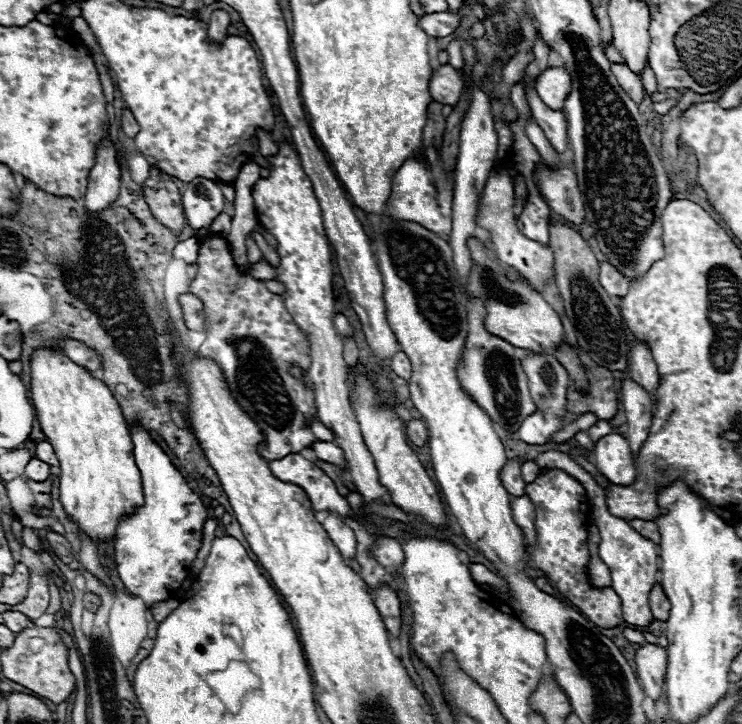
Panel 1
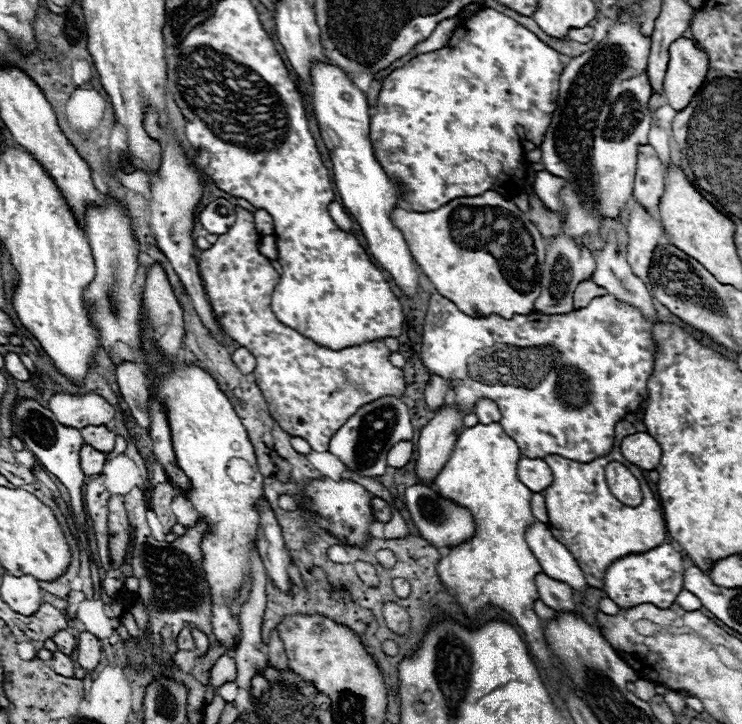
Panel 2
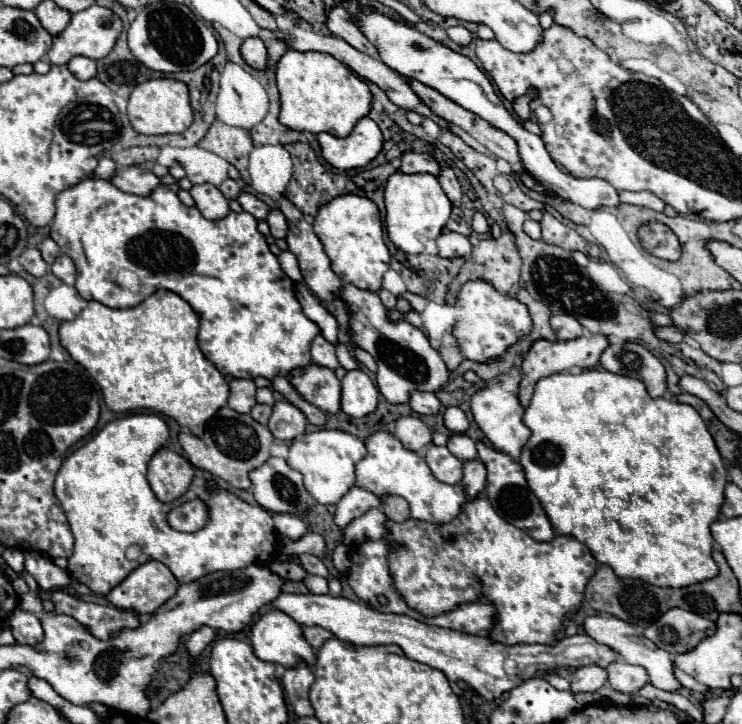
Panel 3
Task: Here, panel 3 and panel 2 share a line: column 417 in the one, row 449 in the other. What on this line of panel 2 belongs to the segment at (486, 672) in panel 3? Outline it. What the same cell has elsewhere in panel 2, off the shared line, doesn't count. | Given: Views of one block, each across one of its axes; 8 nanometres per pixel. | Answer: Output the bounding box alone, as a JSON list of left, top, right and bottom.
[620,432,662,470]

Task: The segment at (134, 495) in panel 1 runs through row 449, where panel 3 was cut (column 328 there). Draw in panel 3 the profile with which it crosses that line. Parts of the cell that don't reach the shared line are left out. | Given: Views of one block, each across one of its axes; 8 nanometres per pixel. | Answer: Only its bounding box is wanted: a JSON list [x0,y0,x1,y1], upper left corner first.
[276,50,372,138]

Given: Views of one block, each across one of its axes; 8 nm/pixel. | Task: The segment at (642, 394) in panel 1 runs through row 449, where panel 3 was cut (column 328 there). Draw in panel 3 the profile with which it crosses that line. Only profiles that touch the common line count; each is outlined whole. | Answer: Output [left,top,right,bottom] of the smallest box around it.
[304,626,332,650]

